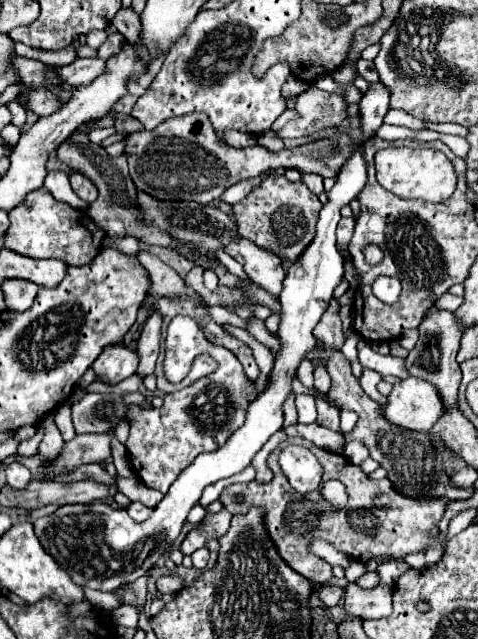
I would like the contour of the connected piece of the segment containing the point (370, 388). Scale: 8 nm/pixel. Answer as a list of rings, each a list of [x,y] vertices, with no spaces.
[[[364,368],[362,370],[362,376],[360,376],[360,386],[362,390],[376,402],[384,402],[384,396],[376,390],[376,384],[382,380],[382,374],[376,372],[376,370],[370,370],[370,368]]]

